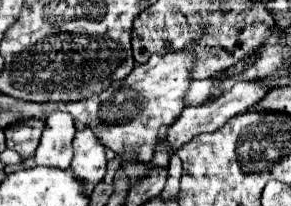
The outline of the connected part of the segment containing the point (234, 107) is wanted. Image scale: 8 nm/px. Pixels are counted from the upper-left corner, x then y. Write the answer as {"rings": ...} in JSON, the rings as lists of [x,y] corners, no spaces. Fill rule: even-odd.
{"rings":[[[237,81],[235,87],[231,91],[227,91],[223,97],[215,99],[213,103],[203,103],[203,105],[197,105],[197,107],[187,107],[183,109],[181,117],[177,119],[177,123],[173,123],[167,131],[167,137],[163,143],[159,143],[159,151],[155,151],[155,159],[151,159],[151,163],[143,165],[143,163],[127,163],[123,165],[125,169],[125,175],[129,179],[129,187],[131,183],[135,183],[135,179],[139,179],[139,175],[147,175],[147,167],[169,167],[169,159],[171,159],[171,151],[175,153],[179,147],[183,147],[185,143],[189,143],[193,137],[201,135],[201,133],[211,133],[211,131],[217,131],[219,127],[223,127],[231,117],[247,111],[247,107],[255,105],[257,101],[263,99],[263,95],[267,93],[267,85],[265,83],[259,83],[259,81]]]}

